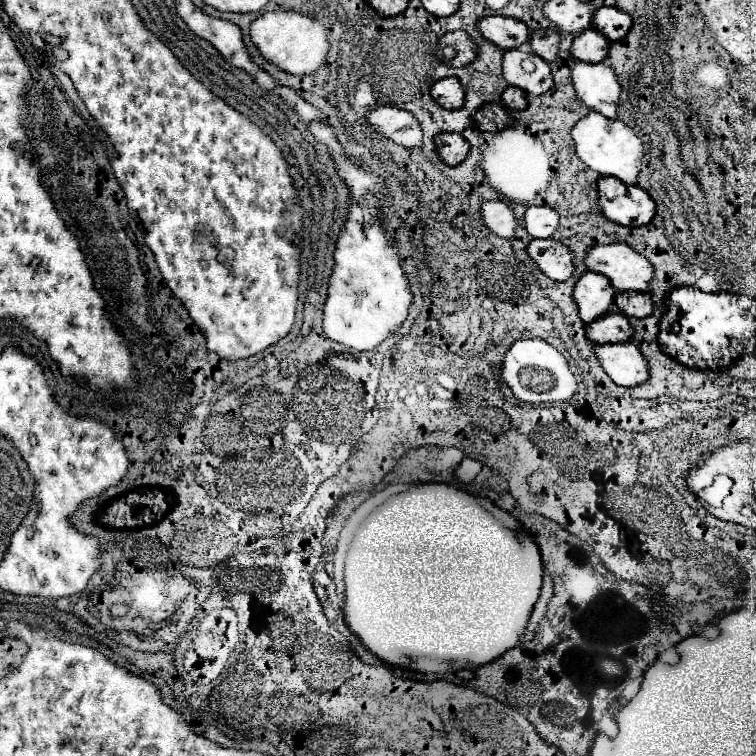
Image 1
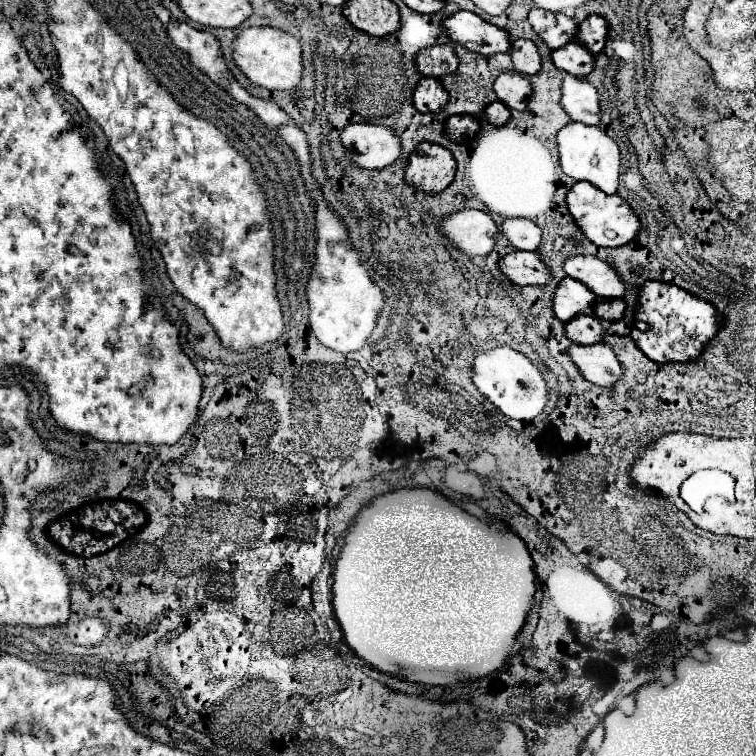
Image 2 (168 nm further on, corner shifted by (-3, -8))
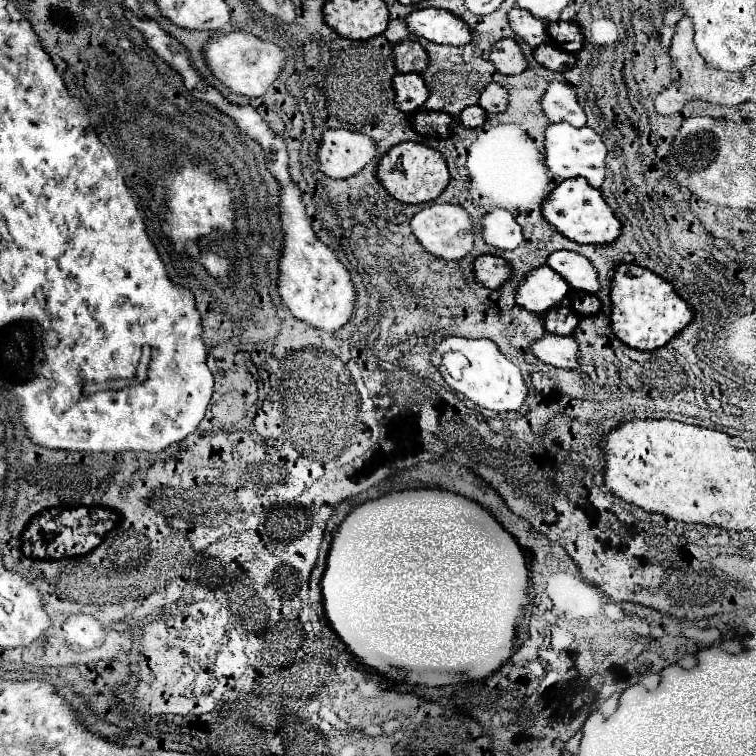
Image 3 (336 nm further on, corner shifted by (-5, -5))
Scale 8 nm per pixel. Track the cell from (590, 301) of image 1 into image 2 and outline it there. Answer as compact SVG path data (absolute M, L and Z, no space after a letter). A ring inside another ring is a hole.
M565 277L559 281L555 293L553 293L553 313L561 321L573 319L579 315L579 311L589 311L591 303L595 301L595 295L583 287L583 283L577 283L571 277Z

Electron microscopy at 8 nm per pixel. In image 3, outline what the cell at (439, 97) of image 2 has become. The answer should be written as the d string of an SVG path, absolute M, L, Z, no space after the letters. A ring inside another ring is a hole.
M397 74L393 78L395 94L397 94L397 108L413 114L417 112L429 98L429 88L421 74Z

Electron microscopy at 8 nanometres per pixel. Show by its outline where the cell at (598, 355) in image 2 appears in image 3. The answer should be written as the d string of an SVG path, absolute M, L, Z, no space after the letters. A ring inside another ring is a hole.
M545 334L541 340L537 340L531 346L531 352L541 358L543 362L565 368L565 370L579 370L581 356L579 356L579 344L573 336L553 336Z

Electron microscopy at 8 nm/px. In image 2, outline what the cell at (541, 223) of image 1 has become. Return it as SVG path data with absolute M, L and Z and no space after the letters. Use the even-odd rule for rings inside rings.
M503 219L501 233L517 251L535 251L539 247L541 227L535 227L529 219Z

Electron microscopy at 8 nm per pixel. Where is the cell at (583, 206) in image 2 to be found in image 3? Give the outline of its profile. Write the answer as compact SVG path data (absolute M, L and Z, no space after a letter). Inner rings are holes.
M581 178L563 180L543 202L543 216L563 236L579 244L613 244L621 236L621 228L623 228L621 220L613 214L601 190L589 188L589 182Z

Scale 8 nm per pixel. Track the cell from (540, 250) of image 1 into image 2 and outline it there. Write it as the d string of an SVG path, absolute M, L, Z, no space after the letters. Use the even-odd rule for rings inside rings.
M515 251L499 259L499 269L513 285L543 285L549 281L549 271L539 263L535 251Z

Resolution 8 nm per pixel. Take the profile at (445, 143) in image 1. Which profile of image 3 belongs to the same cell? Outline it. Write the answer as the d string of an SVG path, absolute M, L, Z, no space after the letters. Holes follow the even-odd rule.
M401 142L389 150L389 154L381 160L377 168L377 178L381 184L385 184L387 192L395 196L397 200L405 204L425 204L433 202L449 184L449 168L439 150L433 150L425 144L417 142ZM403 162L403 164L401 164ZM397 166L403 166L403 170L397 170Z

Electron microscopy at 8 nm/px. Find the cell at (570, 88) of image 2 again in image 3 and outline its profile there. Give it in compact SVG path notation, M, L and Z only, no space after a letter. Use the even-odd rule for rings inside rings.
M553 80L541 100L541 106L551 122L569 122L577 128L587 124L585 110L581 108L575 90L569 84Z

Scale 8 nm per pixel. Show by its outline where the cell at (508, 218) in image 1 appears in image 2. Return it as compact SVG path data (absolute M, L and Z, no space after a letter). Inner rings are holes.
M461 209L443 217L439 223L439 233L467 257L487 255L495 247L499 227L485 211Z

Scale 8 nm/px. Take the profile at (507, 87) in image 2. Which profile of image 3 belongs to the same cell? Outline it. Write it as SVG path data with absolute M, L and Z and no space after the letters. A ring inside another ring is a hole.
M489 84L481 98L479 98L481 108L485 108L487 114L497 114L497 112L505 112L507 108L507 90L501 84Z

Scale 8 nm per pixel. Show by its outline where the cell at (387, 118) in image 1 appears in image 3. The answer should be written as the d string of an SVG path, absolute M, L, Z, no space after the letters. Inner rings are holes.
M327 130L319 148L319 170L329 178L349 178L377 156L371 136L351 130Z

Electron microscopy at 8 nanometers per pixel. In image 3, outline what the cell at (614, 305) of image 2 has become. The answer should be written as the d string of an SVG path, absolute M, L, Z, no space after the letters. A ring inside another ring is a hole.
M569 292L569 302L573 310L581 316L595 316L601 310L601 300L591 292Z

